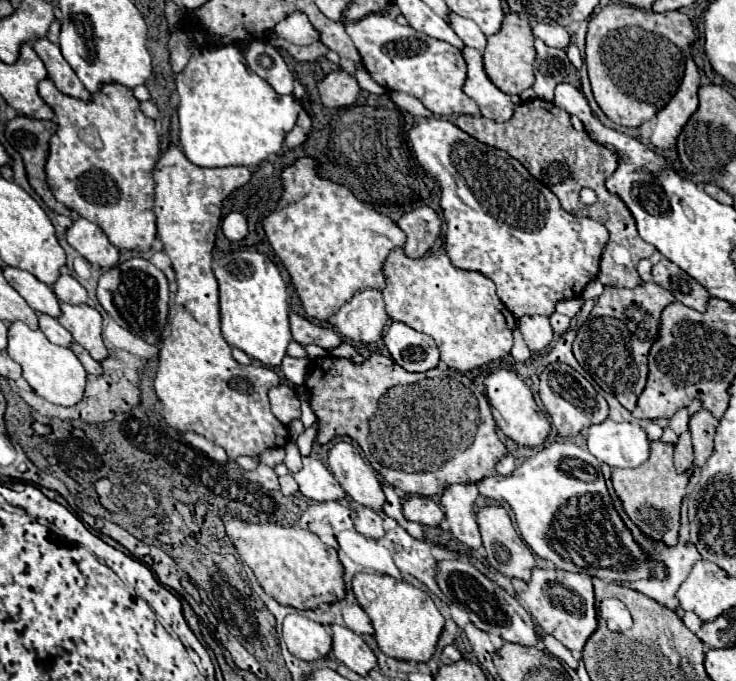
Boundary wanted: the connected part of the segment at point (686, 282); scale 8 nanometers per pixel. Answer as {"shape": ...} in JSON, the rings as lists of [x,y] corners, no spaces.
{"shape":[[[661,258],[653,266],[651,274],[653,274],[653,282],[657,282],[665,290],[673,292],[673,296],[679,302],[683,302],[689,308],[695,308],[695,310],[703,312],[705,302],[709,298],[707,290],[699,282],[695,282],[687,272],[683,272],[677,264],[673,264],[667,258]]]}

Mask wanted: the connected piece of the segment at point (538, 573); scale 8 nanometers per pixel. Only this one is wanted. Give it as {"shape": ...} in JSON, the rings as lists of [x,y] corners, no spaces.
{"shape":[[[533,568],[529,582],[511,578],[511,584],[517,592],[517,600],[535,618],[535,622],[545,632],[553,634],[569,650],[581,650],[587,638],[595,632],[597,616],[595,616],[593,584],[589,574],[575,574],[559,568],[547,568],[547,570]]]}

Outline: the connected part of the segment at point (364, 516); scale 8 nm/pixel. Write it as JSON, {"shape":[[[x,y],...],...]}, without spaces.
{"shape":[[[357,506],[355,528],[357,528],[357,532],[361,532],[363,536],[369,536],[369,538],[381,538],[385,534],[383,518],[367,506]]]}

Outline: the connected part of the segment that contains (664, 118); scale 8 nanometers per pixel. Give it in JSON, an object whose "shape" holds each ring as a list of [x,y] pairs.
{"shape":[[[687,58],[685,76],[681,80],[679,90],[669,100],[669,104],[657,112],[657,126],[649,138],[649,142],[657,150],[669,150],[675,146],[675,136],[679,128],[689,120],[689,116],[697,108],[697,90],[699,90],[699,70],[693,58]]]}

